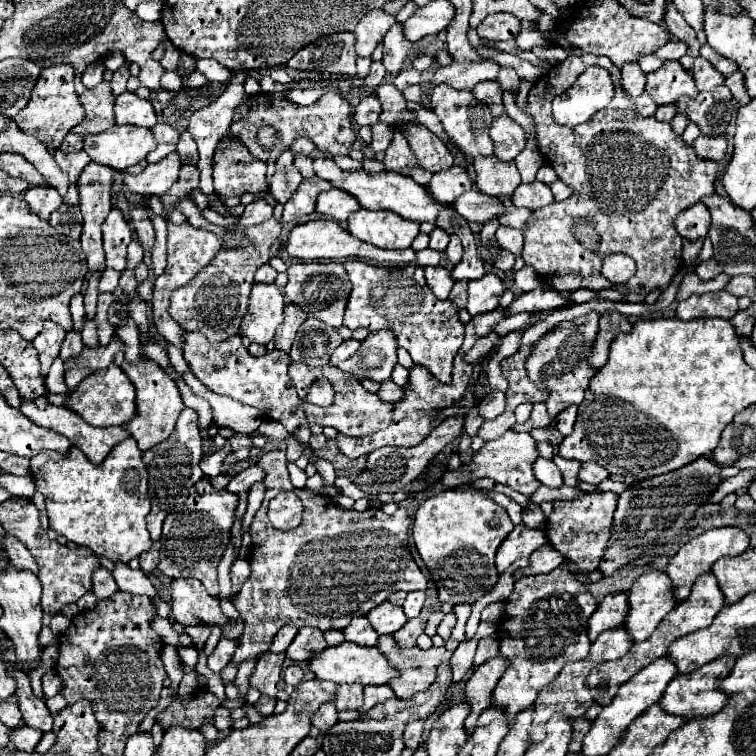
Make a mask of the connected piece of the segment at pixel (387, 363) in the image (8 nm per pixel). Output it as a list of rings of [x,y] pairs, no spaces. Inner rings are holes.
[[[374,331],[362,341],[360,349],[338,367],[352,373],[356,379],[368,377],[376,383],[384,383],[390,379],[396,365],[396,349],[392,331]]]

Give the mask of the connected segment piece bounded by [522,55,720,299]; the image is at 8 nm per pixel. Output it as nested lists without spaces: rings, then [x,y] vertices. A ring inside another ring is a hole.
[[[580,55],[578,59],[580,67],[608,67],[614,75],[614,99],[586,123],[566,129],[552,119],[550,97],[556,93],[548,93],[548,97],[534,93],[534,89],[528,93],[524,111],[536,121],[538,151],[554,167],[560,181],[572,189],[572,195],[534,211],[532,225],[524,237],[522,257],[564,299],[570,299],[578,289],[666,289],[682,267],[682,237],[676,233],[674,219],[702,197],[716,193],[718,161],[700,159],[694,147],[682,135],[676,135],[670,123],[662,123],[656,117],[642,117],[634,107],[634,99],[620,85],[620,69],[608,57]],[[580,221],[592,223],[600,237],[594,251],[586,249],[574,235],[574,227]],[[614,253],[630,255],[636,261],[638,269],[634,279],[610,283],[602,275],[604,257]]]

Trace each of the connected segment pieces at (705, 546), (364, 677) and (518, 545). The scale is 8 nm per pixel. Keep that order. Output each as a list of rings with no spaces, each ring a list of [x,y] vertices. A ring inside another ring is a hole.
[[[722,527],[722,529],[708,529],[702,535],[690,539],[686,545],[680,547],[680,551],[672,557],[666,573],[670,575],[672,583],[674,583],[674,595],[676,601],[684,601],[690,595],[690,589],[696,581],[698,575],[706,573],[712,569],[712,565],[716,563],[716,559],[724,557],[724,555],[740,555],[746,549],[750,549],[750,537],[746,535],[744,529],[740,527]]]
[[[342,641],[340,645],[326,647],[320,653],[314,653],[308,659],[308,669],[322,681],[334,683],[360,683],[360,685],[386,685],[396,677],[396,669],[388,665],[386,657],[376,647],[362,647],[350,641]]]
[[[524,523],[516,525],[514,531],[508,535],[508,541],[504,541],[504,545],[500,545],[500,549],[496,551],[496,569],[500,573],[506,571],[518,557],[530,557],[532,551],[540,549],[546,543],[546,531],[528,529]]]

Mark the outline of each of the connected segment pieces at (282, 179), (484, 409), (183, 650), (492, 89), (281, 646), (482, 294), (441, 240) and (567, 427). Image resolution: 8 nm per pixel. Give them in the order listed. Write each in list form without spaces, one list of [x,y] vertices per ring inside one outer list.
[[[294,167],[286,171],[276,171],[270,181],[270,193],[278,199],[278,203],[286,203],[300,183],[302,183],[302,175]]]
[[[492,391],[480,401],[478,411],[480,411],[480,415],[484,419],[494,419],[504,411],[504,403],[506,403],[504,401],[504,393],[502,391]]]
[[[178,647],[178,653],[180,653],[180,659],[188,665],[188,667],[196,667],[198,663],[198,651],[194,647]]]
[[[482,81],[478,85],[472,87],[472,95],[490,105],[490,107],[496,107],[496,115],[502,115],[502,91],[500,91],[500,83],[496,81]]]
[[[284,625],[284,627],[280,629],[280,633],[276,633],[276,637],[274,637],[272,645],[270,645],[270,651],[274,651],[274,653],[284,653],[284,651],[288,649],[288,645],[294,641],[296,633],[298,633],[296,625]]]
[[[486,273],[482,279],[468,283],[468,305],[470,315],[492,311],[500,305],[500,297],[504,293],[504,283],[498,275]]]
[[[436,227],[436,229],[430,233],[430,249],[444,251],[444,249],[448,247],[448,241],[450,241],[450,233],[448,233],[446,229]]]
[[[572,405],[572,407],[568,407],[568,409],[564,409],[564,411],[560,411],[558,415],[556,415],[556,419],[554,419],[554,427],[562,433],[562,435],[570,435],[572,433],[572,425],[574,425],[574,421],[576,421],[576,405]]]

